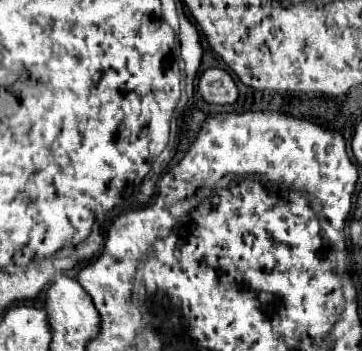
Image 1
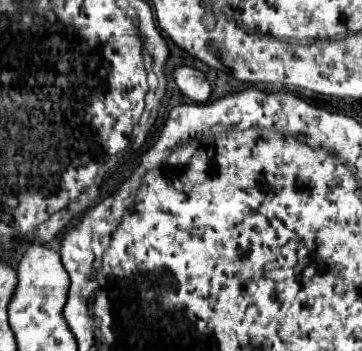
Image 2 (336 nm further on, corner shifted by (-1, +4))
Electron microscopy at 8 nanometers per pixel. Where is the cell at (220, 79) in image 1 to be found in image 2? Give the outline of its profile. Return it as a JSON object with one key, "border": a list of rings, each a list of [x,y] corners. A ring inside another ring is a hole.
{"border":[[[176,67],[172,71],[172,77],[174,77],[174,83],[178,85],[178,89],[192,101],[196,103],[206,103],[208,97],[210,97],[210,85],[204,77],[204,73],[200,73],[198,69],[194,67]]]}

